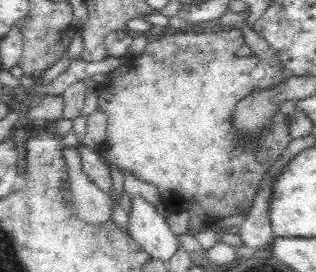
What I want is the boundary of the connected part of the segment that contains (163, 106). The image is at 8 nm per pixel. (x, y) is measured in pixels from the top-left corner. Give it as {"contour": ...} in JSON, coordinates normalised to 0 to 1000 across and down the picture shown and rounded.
{"contour":[[[750,103],[472,132],[440,210],[408,210],[405,235],[335,272],[332,298],[307,320],[310,404],[339,426],[320,585],[370,629],[415,636],[421,651],[491,680],[516,739],[547,739],[579,761],[579,776],[598,776],[604,798],[589,864],[611,875],[709,798],[782,794],[826,658],[924,515],[915,423],[902,423],[883,390],[854,423],[854,456],[832,463],[813,496],[763,500],[744,471],[737,415],[750,379],[807,335],[858,335],[892,298],[889,257],[858,228],[829,221],[804,191],[750,199],[775,169],[769,147],[769,114]]]}

